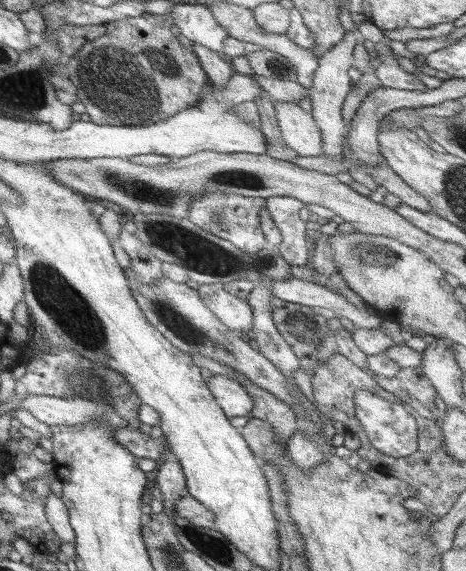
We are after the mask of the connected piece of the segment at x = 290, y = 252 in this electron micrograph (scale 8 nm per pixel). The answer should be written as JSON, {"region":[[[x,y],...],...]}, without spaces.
{"region":[[[270,197],[264,201],[264,209],[280,231],[280,245],[276,247],[288,265],[300,267],[310,263],[310,233],[304,229],[306,223],[298,219],[298,211],[304,203],[292,197]]]}

